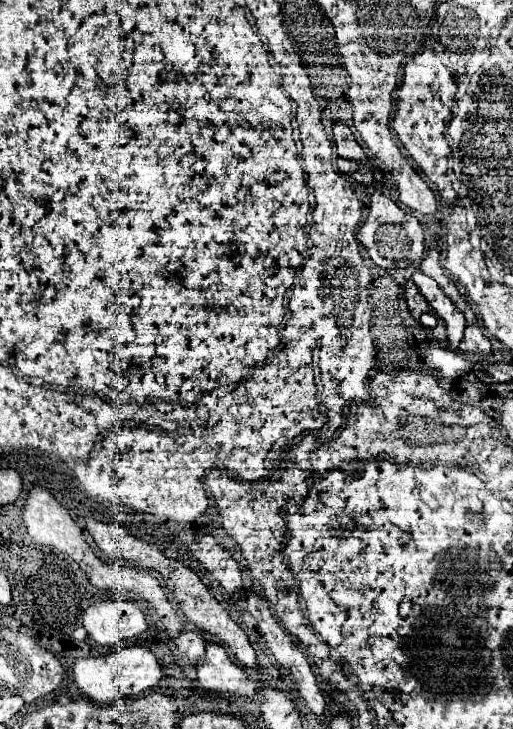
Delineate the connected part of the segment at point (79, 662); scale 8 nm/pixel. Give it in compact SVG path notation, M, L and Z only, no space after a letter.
M136 645L120 649L108 657L76 659L72 671L74 671L76 687L82 693L82 697L86 697L94 703L100 703L100 705L112 703L114 699L120 699L120 697L140 695L146 689L154 687L162 677L162 669L160 669L156 657L152 655L152 651L148 651L144 647L136 647Z

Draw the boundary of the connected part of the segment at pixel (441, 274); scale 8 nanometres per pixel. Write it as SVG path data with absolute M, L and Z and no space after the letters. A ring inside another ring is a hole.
M436 249L429 250L421 261L420 270L436 280L441 288L444 288L448 286L444 285L444 283L448 283L450 280L446 275L445 269L440 266L439 257L439 252ZM432 251L438 253L438 255L428 255L428 253L432 253Z

